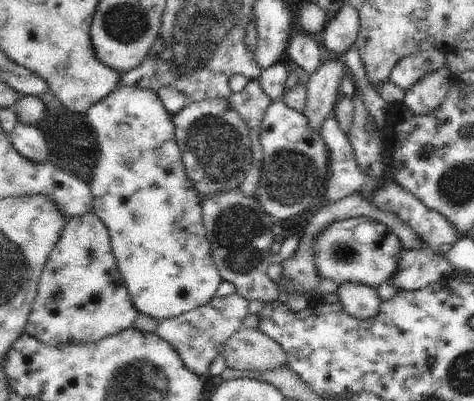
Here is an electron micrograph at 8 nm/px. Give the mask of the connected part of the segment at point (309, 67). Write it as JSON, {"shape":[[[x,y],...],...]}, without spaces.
{"shape":[[[296,31],[292,33],[286,56],[308,74],[314,74],[323,63],[326,53],[316,40],[312,40],[312,36]]]}

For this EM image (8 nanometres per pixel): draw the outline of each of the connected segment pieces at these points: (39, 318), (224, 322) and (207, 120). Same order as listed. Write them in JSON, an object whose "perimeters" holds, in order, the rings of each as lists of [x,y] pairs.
{"perimeters":[[[[94,211],[69,219],[40,275],[25,333],[56,348],[94,344],[132,327],[139,313],[118,270],[106,224]]],[[[236,292],[224,298],[215,295],[204,306],[181,314],[176,318],[160,321],[160,326],[155,333],[178,351],[188,370],[201,378],[205,378],[214,360],[223,352],[225,342],[238,329],[242,328],[244,318],[250,315],[248,312],[249,304],[249,300]]],[[[210,98],[188,101],[182,110],[173,115],[173,123],[186,174],[200,200],[203,201],[206,196],[212,198],[214,194],[238,191],[251,165],[251,138],[247,136],[246,122],[235,112],[234,106],[230,106],[230,100]]]]}

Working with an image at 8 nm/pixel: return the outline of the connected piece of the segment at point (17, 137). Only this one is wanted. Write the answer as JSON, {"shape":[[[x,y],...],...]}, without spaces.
{"shape":[[[16,123],[12,134],[9,134],[10,144],[22,158],[28,158],[30,162],[48,161],[46,139],[44,133],[36,126]]]}

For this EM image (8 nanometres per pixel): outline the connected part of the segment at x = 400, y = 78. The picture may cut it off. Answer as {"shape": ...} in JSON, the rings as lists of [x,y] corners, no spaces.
{"shape":[[[430,49],[402,58],[390,72],[390,82],[403,92],[412,88],[422,78],[446,67],[446,55],[442,51]]]}

